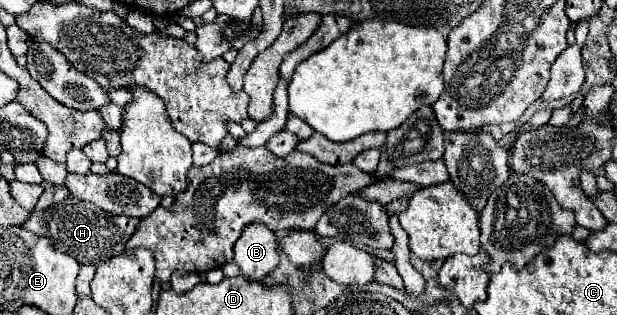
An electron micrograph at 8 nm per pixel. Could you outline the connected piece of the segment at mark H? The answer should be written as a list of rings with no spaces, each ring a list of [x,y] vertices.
[[[67,196],[63,202],[43,212],[33,210],[29,220],[23,224],[23,228],[29,232],[35,232],[37,236],[53,238],[53,244],[57,246],[57,250],[71,254],[79,264],[97,266],[99,262],[105,262],[107,258],[113,258],[125,250],[125,244],[135,232],[135,228],[139,226],[139,222],[141,222],[139,218],[113,216],[109,212],[103,212],[95,204]]]

